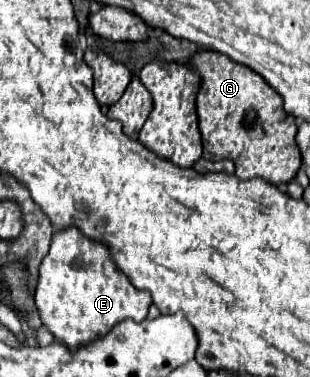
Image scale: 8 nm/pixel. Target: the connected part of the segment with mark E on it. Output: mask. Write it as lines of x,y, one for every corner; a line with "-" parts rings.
66,227
54,233
50,251
38,267
34,299
36,307
40,307
44,327
72,351
104,337
124,319
142,321
152,305
150,293
136,289
128,281
128,277
114,263
108,247
100,241
88,239
76,227

